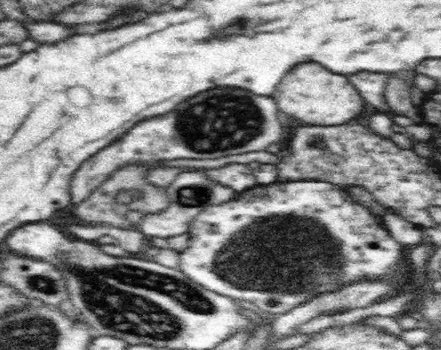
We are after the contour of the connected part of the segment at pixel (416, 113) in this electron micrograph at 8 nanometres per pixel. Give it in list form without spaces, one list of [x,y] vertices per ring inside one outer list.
[[[389,78],[389,84],[387,84],[387,90],[385,90],[385,101],[387,110],[393,110],[395,114],[401,114],[401,116],[407,116],[411,118],[414,124],[424,124],[421,107],[415,106],[411,102],[409,96],[410,85],[407,86],[403,80],[399,78]]]

